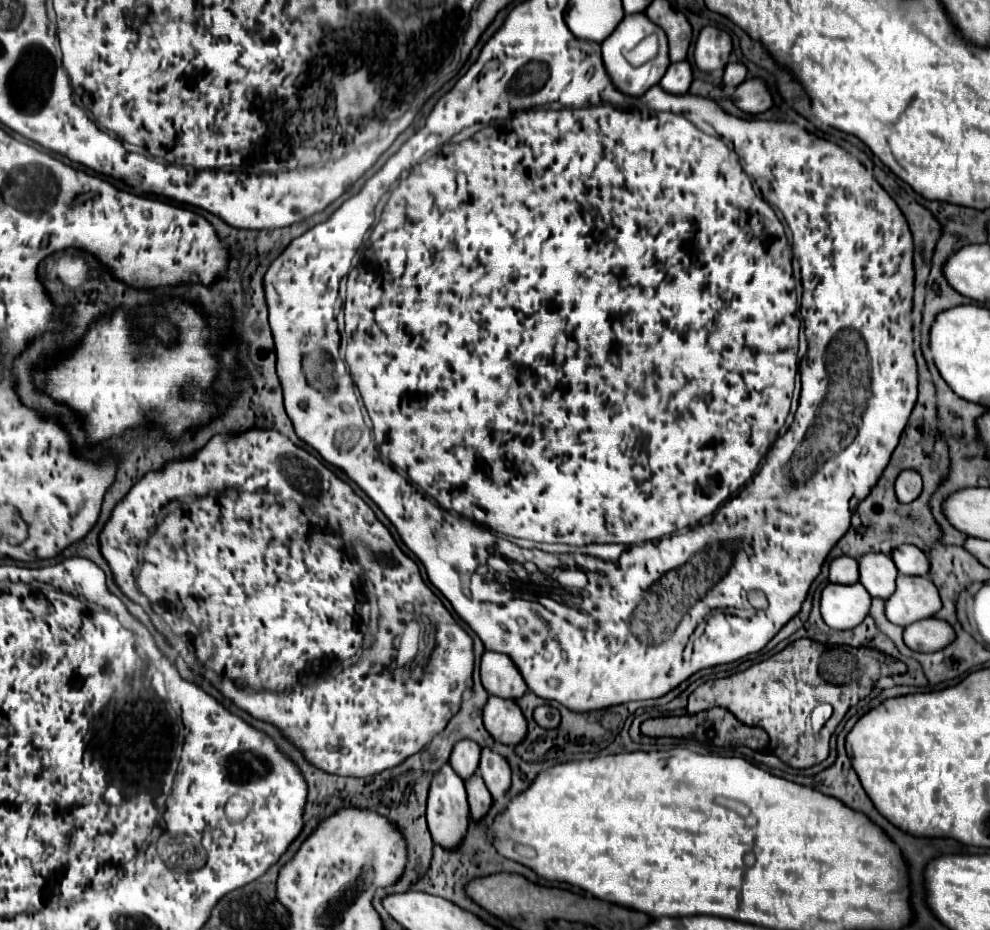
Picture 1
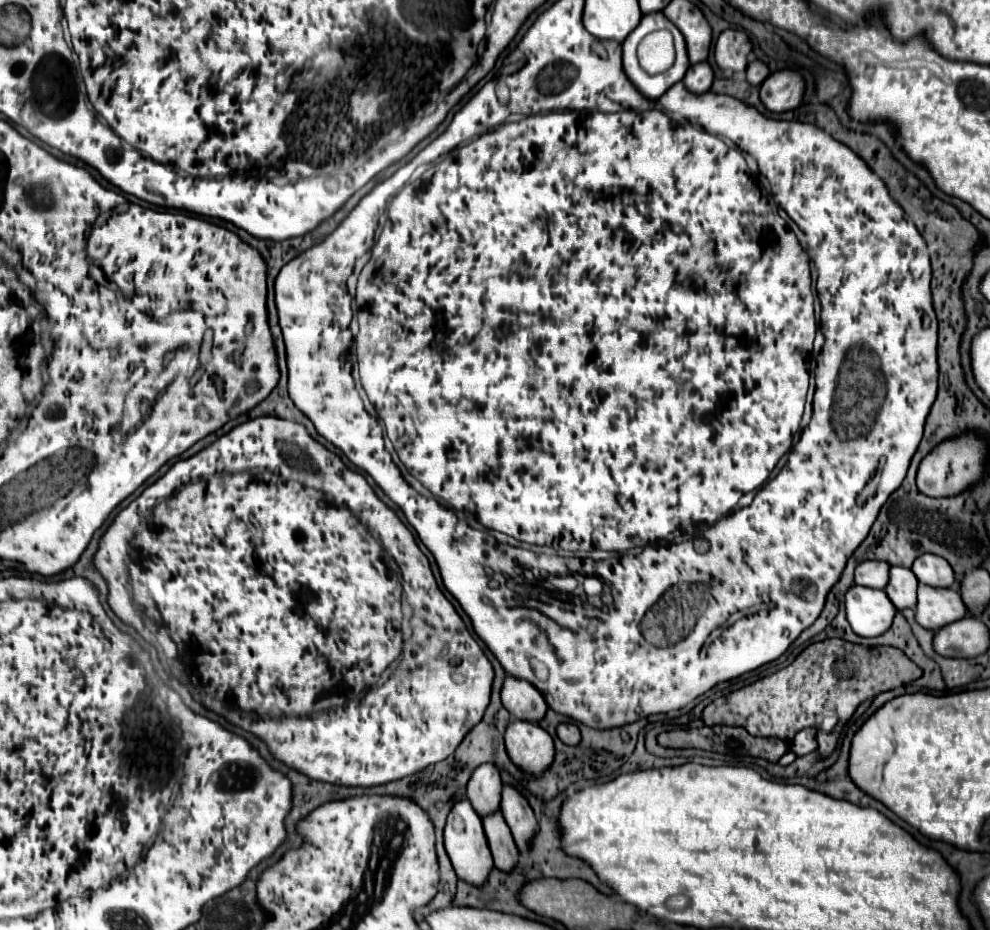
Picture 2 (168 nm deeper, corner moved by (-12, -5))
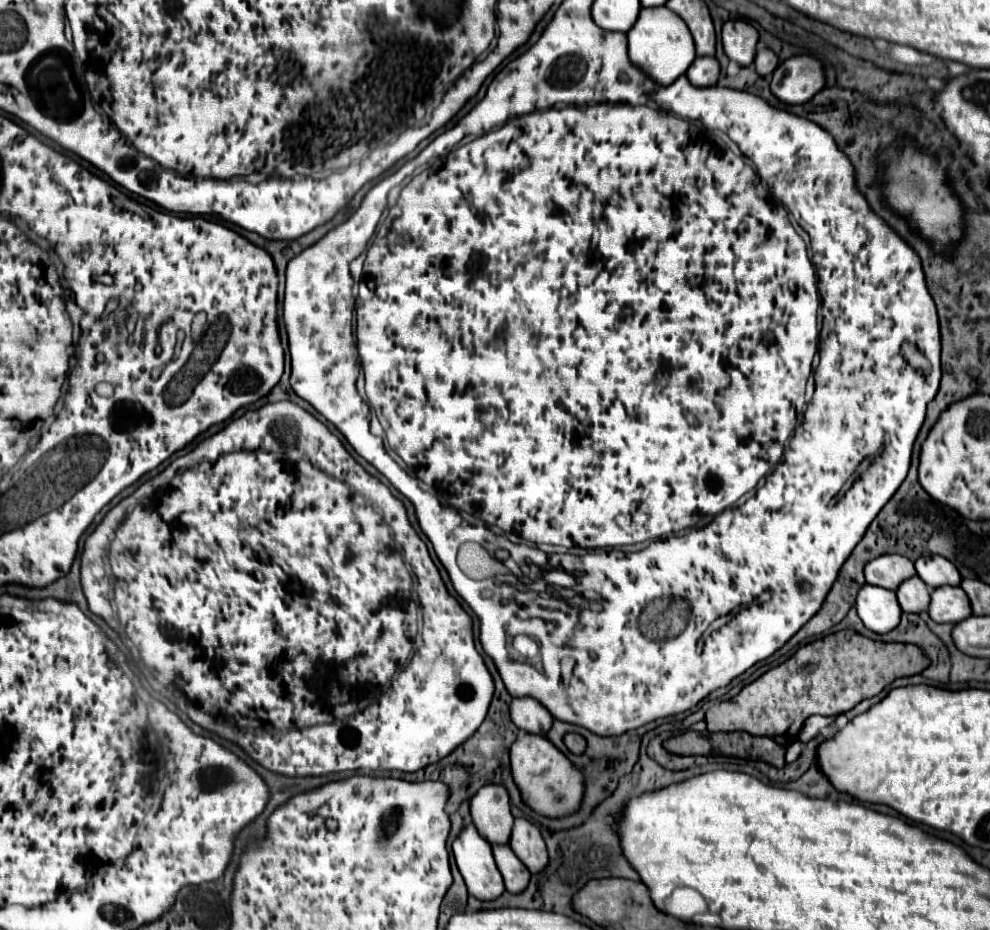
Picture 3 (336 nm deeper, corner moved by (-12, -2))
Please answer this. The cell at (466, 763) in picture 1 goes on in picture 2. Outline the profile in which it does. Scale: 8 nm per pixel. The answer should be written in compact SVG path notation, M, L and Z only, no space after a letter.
M492 763L480 765L468 781L466 797L480 817L500 811L500 799L502 799L500 771Z

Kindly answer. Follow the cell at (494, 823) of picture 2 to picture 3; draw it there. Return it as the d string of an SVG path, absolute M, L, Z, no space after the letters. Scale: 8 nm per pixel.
M492 844L492 852L496 858L496 866L504 876L504 886L508 892L520 892L528 886L530 870L516 858L510 844Z

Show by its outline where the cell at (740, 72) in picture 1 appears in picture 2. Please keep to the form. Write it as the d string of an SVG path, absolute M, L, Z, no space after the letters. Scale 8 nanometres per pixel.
M758 59L752 61L752 63L748 65L748 69L746 69L746 79L748 79L748 83L752 83L752 85L760 85L768 75L770 75L768 65L762 63L762 61L758 61Z

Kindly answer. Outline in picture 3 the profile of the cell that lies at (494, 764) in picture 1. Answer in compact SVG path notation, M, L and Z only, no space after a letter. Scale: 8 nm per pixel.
M516 818L514 828L510 834L510 846L514 854L528 866L532 874L540 872L548 864L548 854L546 854L546 844L544 838L532 822L526 818Z

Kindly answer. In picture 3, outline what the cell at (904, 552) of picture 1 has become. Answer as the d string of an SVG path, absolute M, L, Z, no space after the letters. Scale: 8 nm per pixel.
M922 556L914 562L918 576L930 586L938 588L944 584L958 586L960 584L960 572L954 568L954 564L942 556Z

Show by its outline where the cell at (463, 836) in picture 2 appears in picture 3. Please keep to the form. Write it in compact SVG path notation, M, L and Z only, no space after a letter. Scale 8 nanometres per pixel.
M474 824L460 830L458 838L452 842L452 852L468 892L474 898L494 900L504 892L502 874L494 864L490 842L480 836Z

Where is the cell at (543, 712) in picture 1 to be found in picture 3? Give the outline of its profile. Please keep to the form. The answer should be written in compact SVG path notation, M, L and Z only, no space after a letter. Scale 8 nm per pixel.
M576 732L566 734L566 736L564 736L564 744L566 744L566 748L568 748L570 752L574 752L574 754L582 754L584 748L586 748L586 740L584 740L580 734L576 734Z

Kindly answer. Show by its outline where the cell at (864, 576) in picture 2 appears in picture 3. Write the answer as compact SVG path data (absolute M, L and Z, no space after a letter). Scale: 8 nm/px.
M884 554L874 560L870 560L864 568L864 576L868 584L896 590L898 584L910 576L914 576L914 564L898 554Z

